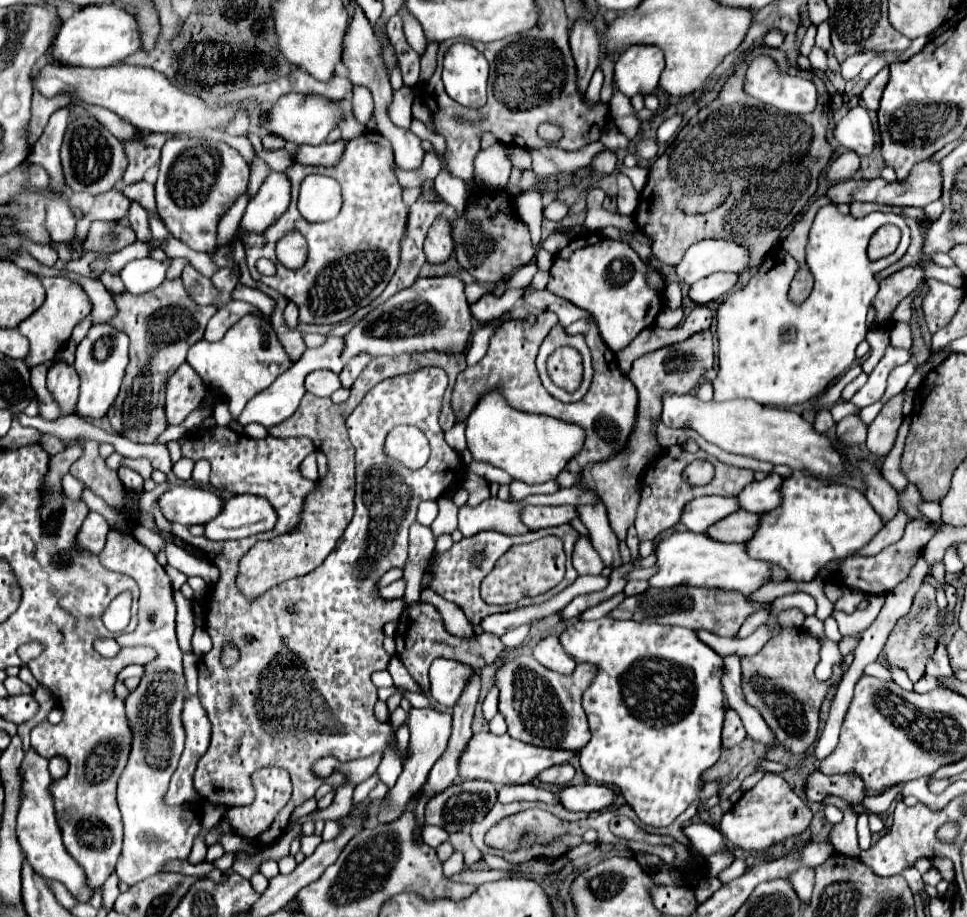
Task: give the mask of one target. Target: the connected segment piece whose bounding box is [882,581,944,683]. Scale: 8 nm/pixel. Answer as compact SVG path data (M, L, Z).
M924 581L922 587L918 589L916 597L914 597L914 603L912 603L910 611L896 621L892 633L888 635L888 641L882 649L882 655L884 655L886 663L892 665L892 667L904 669L906 675L910 677L910 681L916 683L924 675L926 663L934 655L936 645L940 643L942 623L944 623L944 617L938 609L938 603L936 603L936 589L928 581Z

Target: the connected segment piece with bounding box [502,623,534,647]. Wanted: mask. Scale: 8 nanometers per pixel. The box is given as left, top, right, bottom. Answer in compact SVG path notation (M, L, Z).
M526 623L526 625L522 625L522 627L514 629L514 631L508 631L508 633L504 635L502 643L508 645L508 647L518 647L518 645L522 645L522 641L528 637L532 625L534 625L534 623Z

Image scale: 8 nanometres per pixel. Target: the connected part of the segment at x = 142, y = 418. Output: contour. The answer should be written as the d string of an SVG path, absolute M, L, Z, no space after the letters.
M166 279L158 289L154 289L148 295L132 295L128 291L116 295L110 293L118 313L108 321L108 325L112 323L112 327L116 327L118 331L124 331L130 337L130 363L126 369L126 377L122 381L120 393L114 401L114 405L108 411L108 419L114 427L114 431L130 441L136 443L154 443L158 439L160 433L166 431L168 421L166 421L166 413L164 413L164 389L166 389L166 381L170 379L170 375L186 361L186 353L188 349L200 341L204 337L204 329L208 319L216 313L214 307L200 307L196 305L192 299L188 299L182 279Z

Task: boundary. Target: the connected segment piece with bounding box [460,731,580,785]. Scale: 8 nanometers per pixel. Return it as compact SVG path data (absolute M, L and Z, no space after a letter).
M478 733L470 739L464 755L460 757L460 777L464 779L484 779L496 785L512 785L512 783L530 783L536 773L542 769L568 763L570 759L578 757L580 751L564 751L564 749L544 749L544 747L534 747L526 745L522 741L512 739L510 735L492 735L488 733Z

